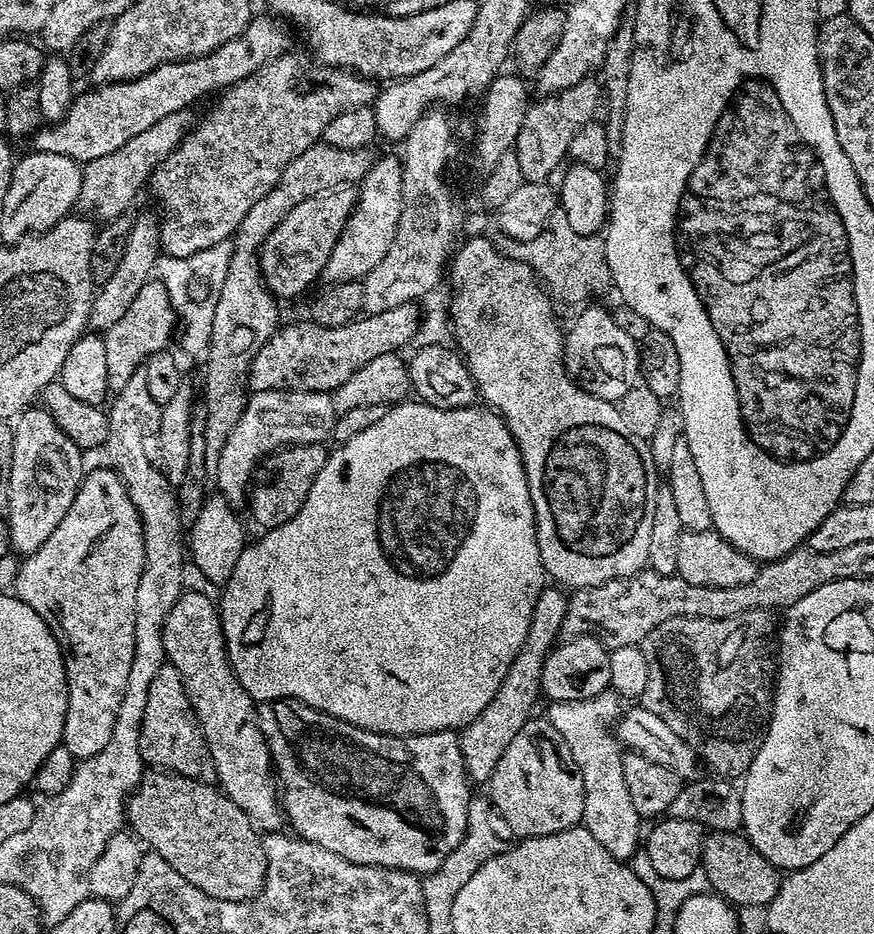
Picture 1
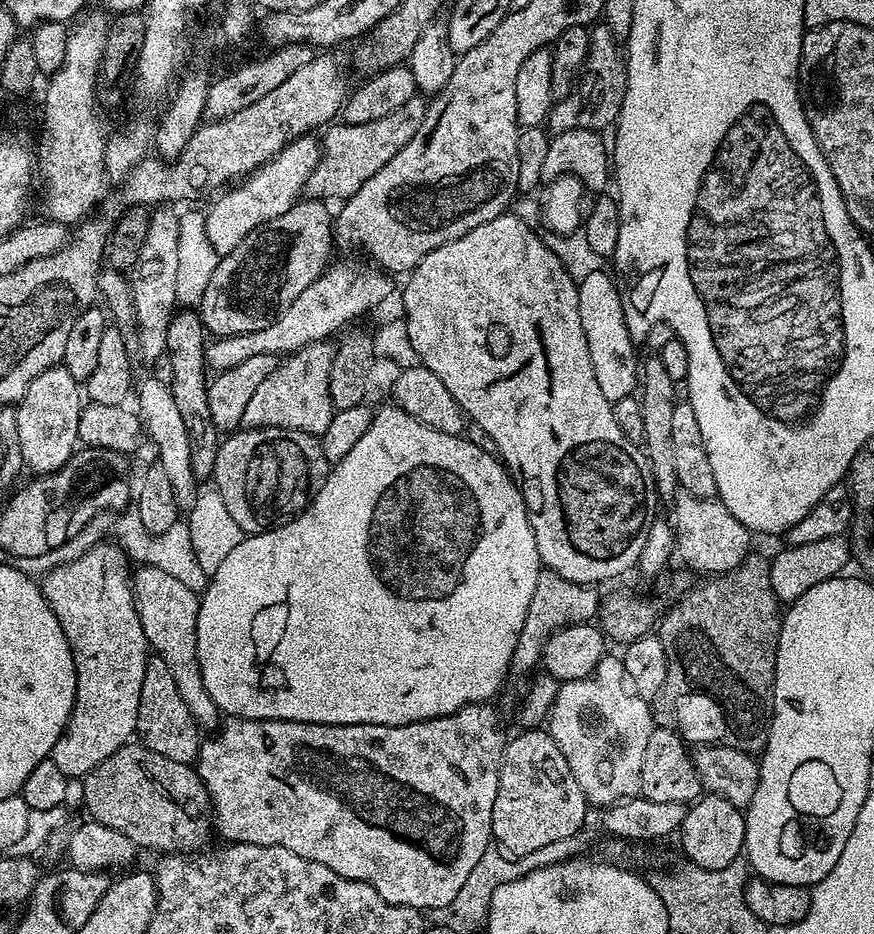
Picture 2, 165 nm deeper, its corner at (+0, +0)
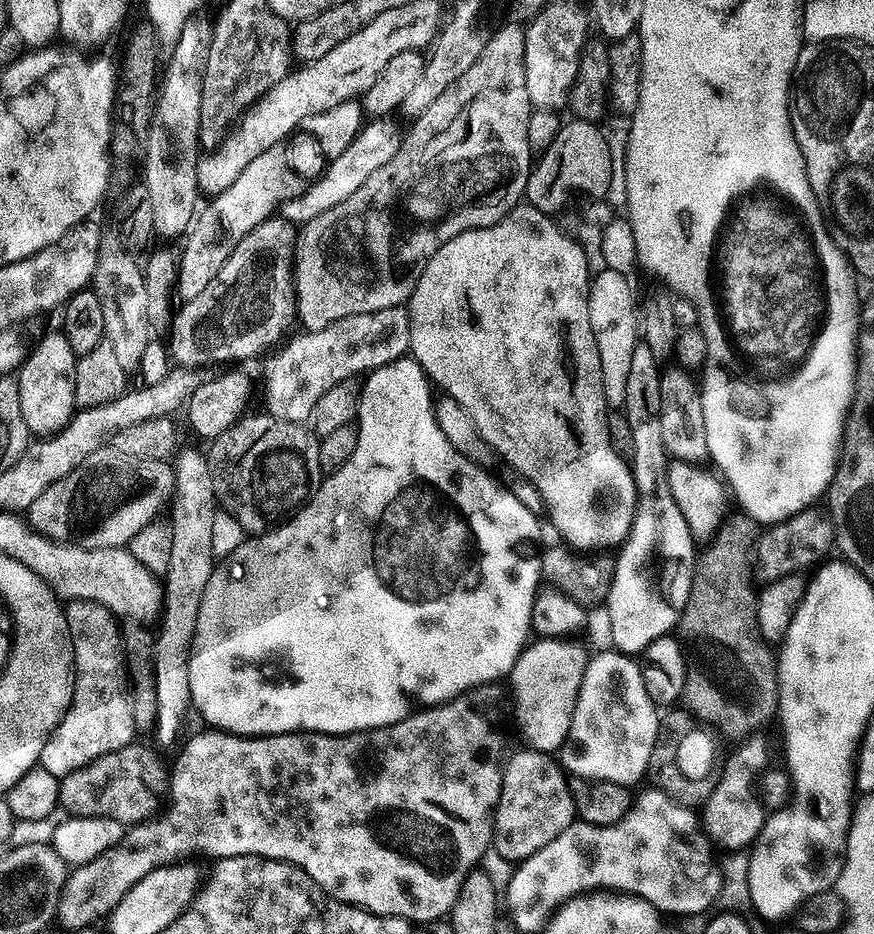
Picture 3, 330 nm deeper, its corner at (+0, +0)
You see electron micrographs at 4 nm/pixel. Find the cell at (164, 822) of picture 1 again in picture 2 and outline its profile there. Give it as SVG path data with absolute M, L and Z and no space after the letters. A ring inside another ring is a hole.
M139 742L121 745L110 758L106 758L105 762L87 773L82 784L84 802L91 814L89 817L95 823L108 825L126 834L132 843L141 849L152 847L166 854L188 854L191 853L190 850L200 847L203 838L208 834L211 795L197 769L193 765L156 754Z

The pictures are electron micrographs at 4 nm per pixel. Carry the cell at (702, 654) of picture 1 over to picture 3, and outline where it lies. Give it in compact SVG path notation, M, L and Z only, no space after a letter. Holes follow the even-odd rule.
M736 510L733 516L725 515L711 541L703 545L695 561L690 598L682 610L678 625L678 636L688 658L688 681L682 697L683 707L701 724L715 730L721 737L729 736L732 742L739 742L761 729L758 727L771 716L773 719L777 715L780 702L780 687L776 681L778 664L772 661L773 651L758 630L757 593L754 588L752 592L751 586L754 584L754 572L750 567L750 557L761 531L761 525L744 515L743 511Z

